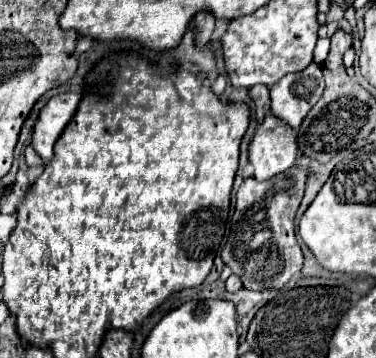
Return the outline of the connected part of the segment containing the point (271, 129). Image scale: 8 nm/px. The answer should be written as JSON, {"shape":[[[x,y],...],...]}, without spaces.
{"shape":[[[266,114],[250,142],[250,164],[256,180],[268,180],[288,170],[298,154],[296,134],[286,122]]]}

